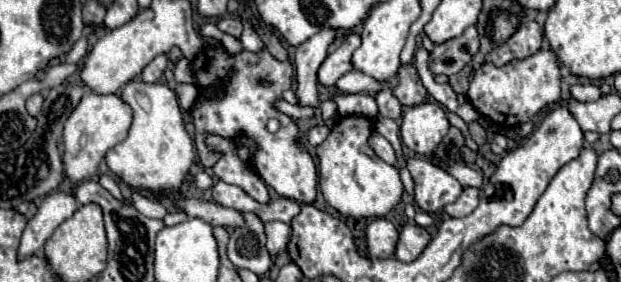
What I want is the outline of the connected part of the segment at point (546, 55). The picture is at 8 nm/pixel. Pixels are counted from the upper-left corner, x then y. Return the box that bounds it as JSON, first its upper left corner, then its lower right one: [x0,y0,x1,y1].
[467,48,561,126]

